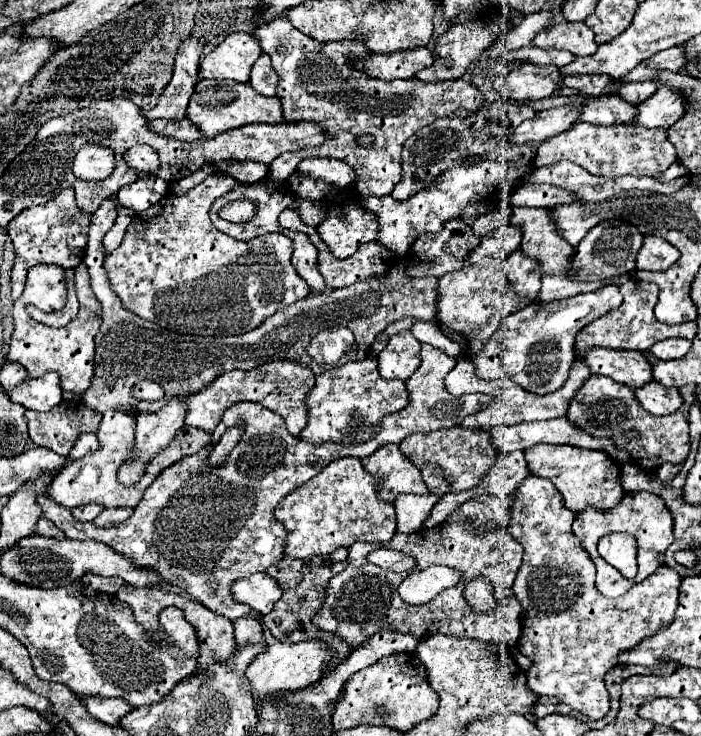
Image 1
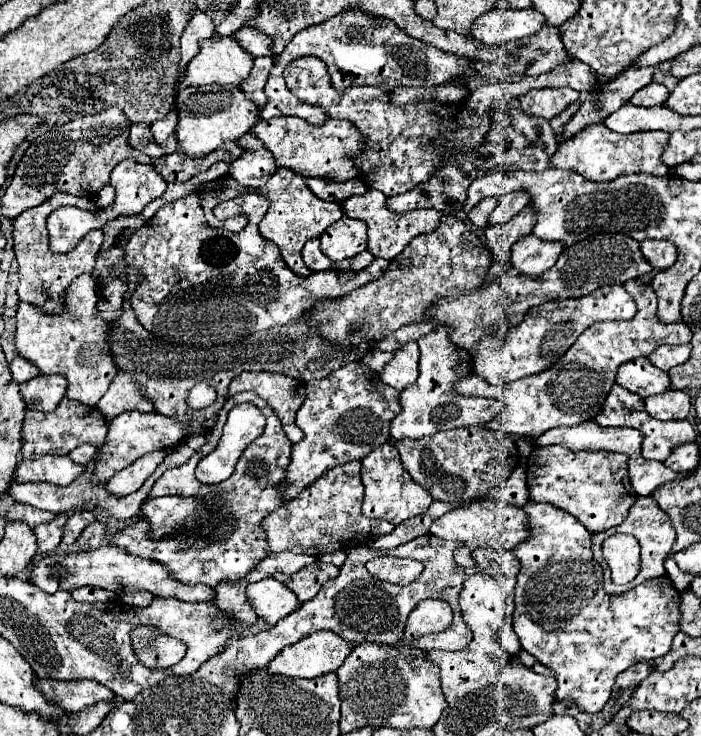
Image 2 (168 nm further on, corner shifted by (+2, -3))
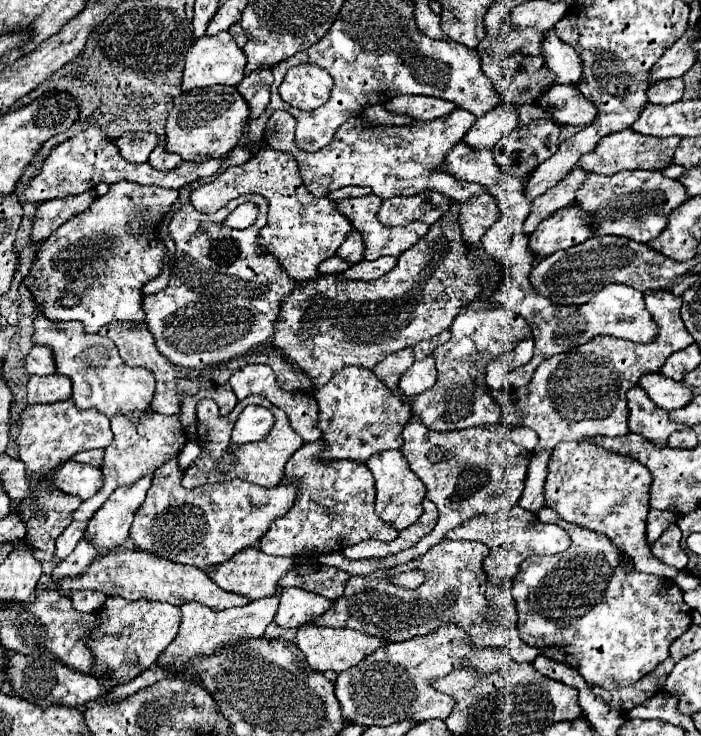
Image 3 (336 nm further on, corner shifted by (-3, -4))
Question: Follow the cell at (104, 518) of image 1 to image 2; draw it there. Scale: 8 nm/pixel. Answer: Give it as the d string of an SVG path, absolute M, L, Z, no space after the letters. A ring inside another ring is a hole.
M95 521L81 533L77 543L81 551L89 551L89 549L97 549L105 537L107 537L107 525L103 521Z

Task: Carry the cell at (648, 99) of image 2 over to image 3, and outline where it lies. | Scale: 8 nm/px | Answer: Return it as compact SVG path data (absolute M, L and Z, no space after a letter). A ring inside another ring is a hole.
M672 78L672 80L660 80L650 86L648 98L650 104L674 104L682 100L684 94L684 80L682 78Z

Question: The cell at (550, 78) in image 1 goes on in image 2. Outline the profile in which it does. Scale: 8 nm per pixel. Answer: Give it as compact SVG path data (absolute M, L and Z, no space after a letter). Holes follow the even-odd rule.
M545 87L545 89L531 89L525 95L519 95L519 109L535 115L535 117L543 117L543 119L551 119L555 115L559 115L569 103L573 103L579 97L579 93L571 87L563 87L563 89L555 89L555 87Z

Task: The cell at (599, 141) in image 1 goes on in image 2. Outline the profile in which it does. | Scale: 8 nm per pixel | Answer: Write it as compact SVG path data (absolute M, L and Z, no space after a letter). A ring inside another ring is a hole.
M603 123L589 125L583 131L579 131L579 135L573 135L563 143L559 143L557 151L549 157L549 167L575 171L595 183L609 183L619 175L633 175L633 173L647 173L659 177L669 173L669 167L661 161L667 139L669 133L665 131L641 131L621 135L607 129Z

